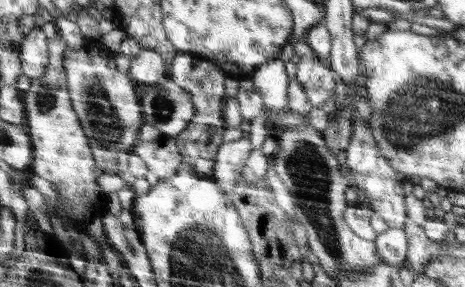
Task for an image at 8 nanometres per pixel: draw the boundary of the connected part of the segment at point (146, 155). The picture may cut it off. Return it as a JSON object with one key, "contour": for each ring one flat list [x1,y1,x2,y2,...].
{"contour":[[164,134,152,142,140,143,132,152,140,156,148,171,160,179,174,176,184,164,176,138]]}

